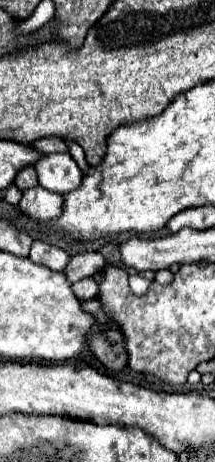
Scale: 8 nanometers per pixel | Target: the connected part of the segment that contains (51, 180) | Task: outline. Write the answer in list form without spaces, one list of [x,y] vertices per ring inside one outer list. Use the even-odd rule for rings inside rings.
[[[69,153],[45,155],[35,163],[35,171],[39,175],[41,187],[61,195],[77,189],[83,179],[83,171],[77,167]]]

